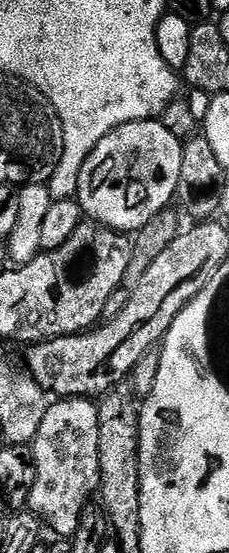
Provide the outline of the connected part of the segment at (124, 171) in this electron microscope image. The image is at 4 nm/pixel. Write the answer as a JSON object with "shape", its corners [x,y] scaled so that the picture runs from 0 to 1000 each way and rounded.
{"shape":[[[690,215],[541,222],[437,251],[349,309],[332,344],[332,360],[389,398],[568,425],[764,362],[799,257],[707,222]]]}

